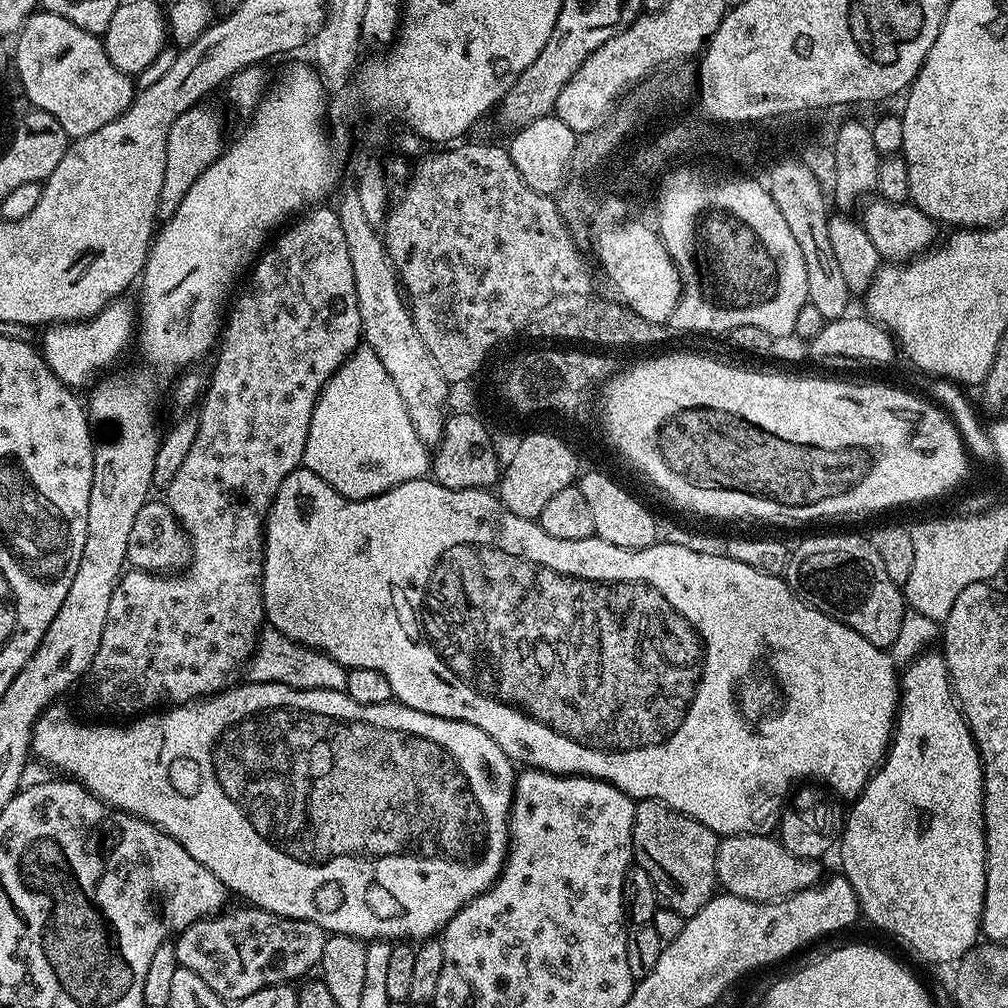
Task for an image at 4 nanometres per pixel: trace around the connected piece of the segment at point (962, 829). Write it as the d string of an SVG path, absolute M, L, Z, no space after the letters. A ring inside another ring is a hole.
M925 650L907 664L900 676L900 707L896 713L896 726L892 734L892 742L888 746L888 755L884 757L879 768L868 779L868 784L855 800L851 801L844 818L844 830L838 841L838 853L842 874L854 886L854 894L860 903L863 919L868 919L876 928L905 940L918 955L932 964L948 964L958 962L971 948L978 943L980 931L980 915L986 894L986 854L988 847L984 841L984 770L980 763L980 752L968 729L968 721L964 719L959 703L952 690L952 682L948 679L948 667L943 655L936 650Z

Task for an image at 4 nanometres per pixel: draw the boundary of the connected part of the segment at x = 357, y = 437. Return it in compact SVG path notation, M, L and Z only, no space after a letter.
M357 348L321 390L312 415L312 429L306 438L304 464L348 500L365 500L390 490L396 484L429 475L429 449L418 438L414 422L410 422L410 414L406 414L406 402L402 402L402 394L398 394L398 386L394 386L386 366L382 366L372 348Z

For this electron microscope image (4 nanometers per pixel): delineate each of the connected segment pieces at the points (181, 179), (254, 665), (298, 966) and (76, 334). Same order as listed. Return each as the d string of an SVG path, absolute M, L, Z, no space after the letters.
M199 104L184 111L175 119L166 140L166 174L163 175L156 217L159 221L170 219L181 205L187 190L197 180L198 175L220 156L224 149L222 118L206 104Z
M268 626L261 631L256 649L252 651L252 658L246 665L246 676L253 684L285 684L298 690L342 692L346 686L348 669L334 662L334 658L330 658L324 652L319 652L317 648L299 644L278 629Z
M229 907L217 915L206 916L203 920L196 920L190 926L179 929L177 936L180 937L174 940L177 965L194 970L194 974L198 974L198 978L202 978L202 982L206 982L206 986L210 986L210 990L214 990L214 994L221 996L225 1002L250 998L250 994L258 994L258 990L275 984L299 981L311 973L308 972L311 968L313 971L314 966L319 965L329 937L322 926L309 920L279 916L261 908L240 907L244 908Z
M128 298L113 300L89 320L81 320L75 324L54 324L45 327L43 332L42 355L50 370L54 370L57 378L69 388L87 389L97 377L104 374L99 372L104 372L111 364L118 363L123 358L124 351L131 344L133 347L134 337L138 332L138 308Z

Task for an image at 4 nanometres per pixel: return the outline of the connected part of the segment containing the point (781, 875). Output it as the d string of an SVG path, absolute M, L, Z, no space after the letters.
M726 836L716 845L716 878L729 896L775 902L820 883L820 860L790 854L779 839L767 836Z

